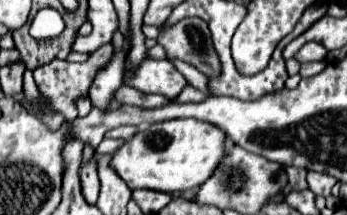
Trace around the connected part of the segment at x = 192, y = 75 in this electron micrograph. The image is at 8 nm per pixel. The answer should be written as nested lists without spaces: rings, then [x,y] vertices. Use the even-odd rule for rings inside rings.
[[[170,59],[174,65],[176,65],[176,69],[186,77],[186,81],[192,85],[192,87],[196,87],[196,89],[200,89],[200,91],[204,91],[206,93],[206,77],[200,73],[200,71],[196,71],[194,67],[190,67],[188,63],[182,63],[182,61],[174,61],[174,59]]]

